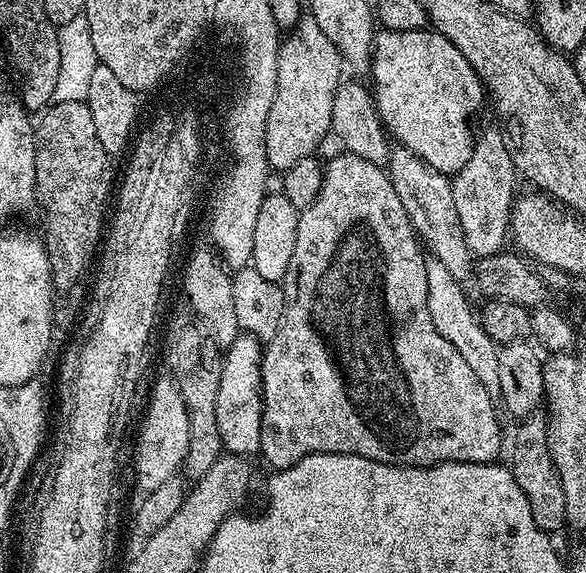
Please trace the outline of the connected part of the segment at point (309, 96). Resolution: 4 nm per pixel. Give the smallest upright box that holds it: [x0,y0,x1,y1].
[265,17,344,172]

